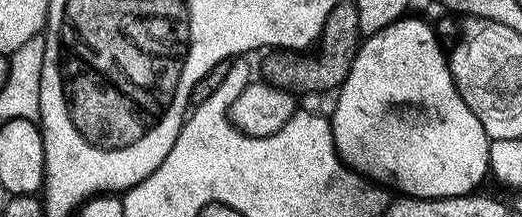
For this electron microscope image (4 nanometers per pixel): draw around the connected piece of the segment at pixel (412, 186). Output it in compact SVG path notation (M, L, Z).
M406 16L401 21L394 22L392 26L376 31L370 38L373 39L370 42L368 39L357 51L357 58L353 61L353 67L347 76L345 85L336 95L336 98L338 97L337 111L331 114L337 153L340 154L346 166L368 178L374 184L380 184L385 188L394 186L395 189L402 190L400 192L402 195L411 198L468 198L474 192L480 191L477 189L480 188L481 181L485 177L489 178L491 174L489 163L491 139L487 136L483 124L479 124L479 116L475 116L475 112L471 112L471 108L467 108L463 96L459 96L457 81L453 78L446 51L441 51L441 42L437 39L436 32L427 23L420 22L419 19L412 18L412 16Z

